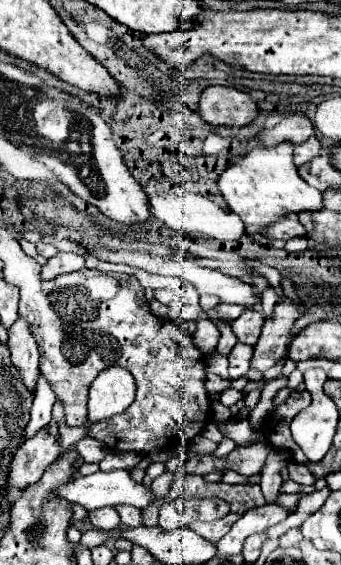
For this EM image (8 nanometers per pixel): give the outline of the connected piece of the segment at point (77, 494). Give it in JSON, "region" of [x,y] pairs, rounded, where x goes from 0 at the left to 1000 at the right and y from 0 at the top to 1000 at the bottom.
{"region":[[[326,832],[326,835],[279,835],[261,842],[220,842],[208,846],[208,853],[191,853],[185,860],[161,864],[155,874],[167,874],[167,881],[191,881],[208,892],[232,892],[243,896],[255,906],[302,899],[302,896],[343,896],[343,892],[378,892],[396,899],[425,899],[449,888],[443,881],[443,867],[425,864],[419,857],[402,857],[384,850],[378,835],[367,832]]]}

